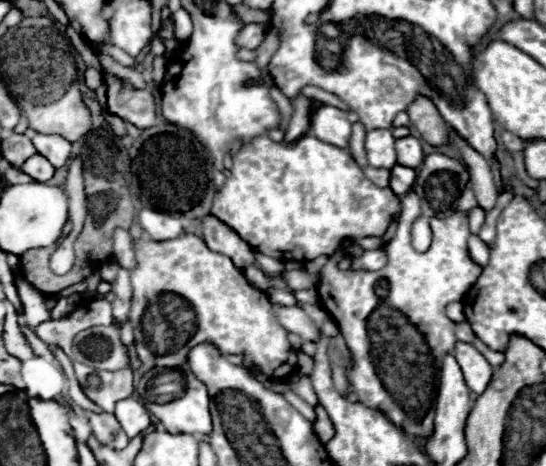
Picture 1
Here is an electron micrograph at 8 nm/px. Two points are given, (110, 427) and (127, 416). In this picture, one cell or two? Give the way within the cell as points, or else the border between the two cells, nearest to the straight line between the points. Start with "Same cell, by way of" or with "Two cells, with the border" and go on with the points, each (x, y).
Two cells, with the border (114, 413), (116, 415), (116, 418), (118, 419), (118, 422), (120, 422), (121, 427), (124, 429), (124, 432), (131, 439)

